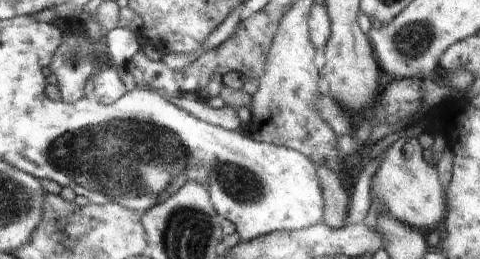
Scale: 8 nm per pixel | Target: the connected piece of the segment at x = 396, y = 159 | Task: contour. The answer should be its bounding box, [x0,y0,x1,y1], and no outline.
[372,137,447,229]

